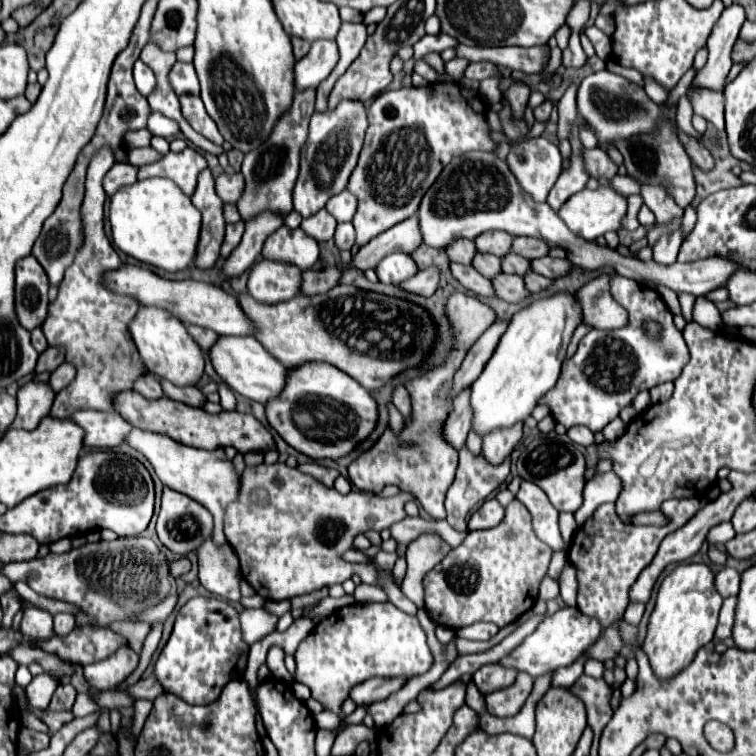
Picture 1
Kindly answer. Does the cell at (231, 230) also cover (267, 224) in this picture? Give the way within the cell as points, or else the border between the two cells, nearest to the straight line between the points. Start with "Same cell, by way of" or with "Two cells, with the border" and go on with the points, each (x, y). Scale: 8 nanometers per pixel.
Two cells, with the border (226, 259), (230, 257), (232, 251), (240, 244), (247, 222)

